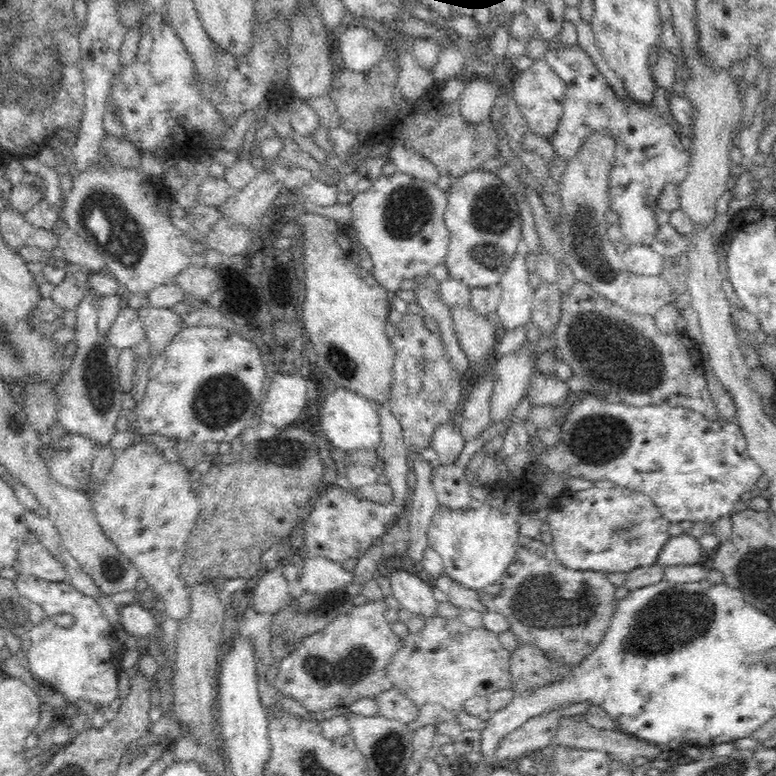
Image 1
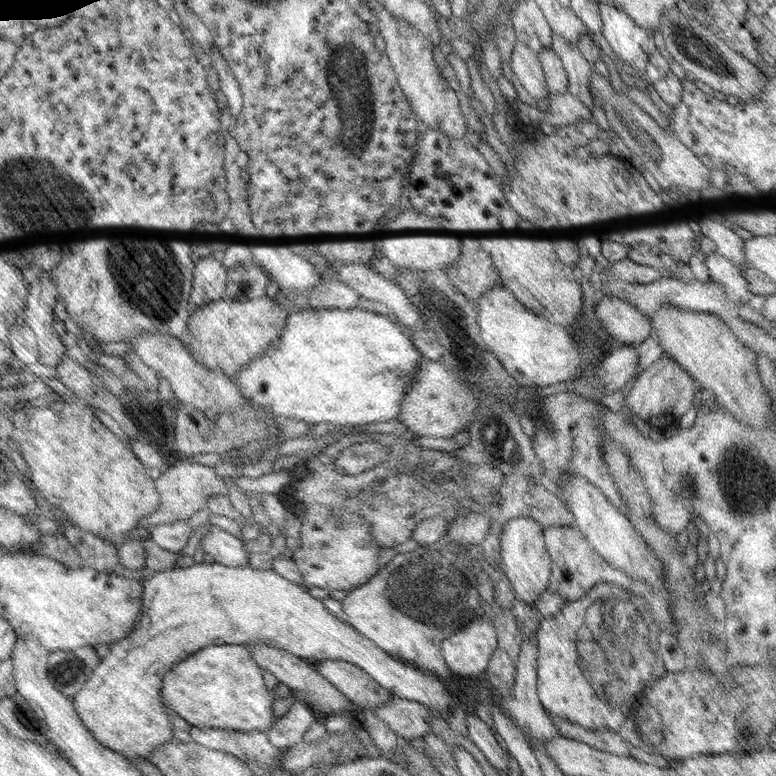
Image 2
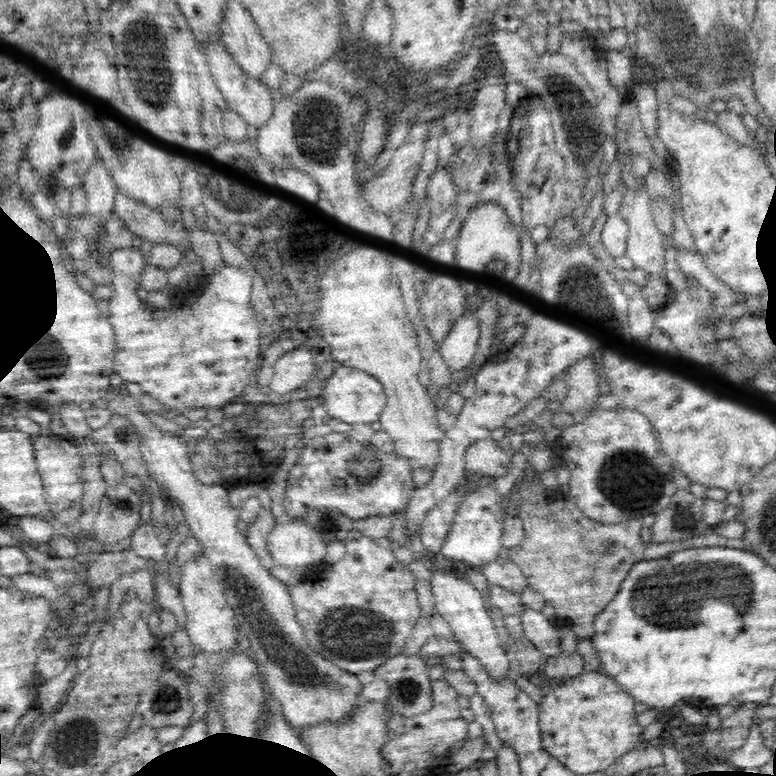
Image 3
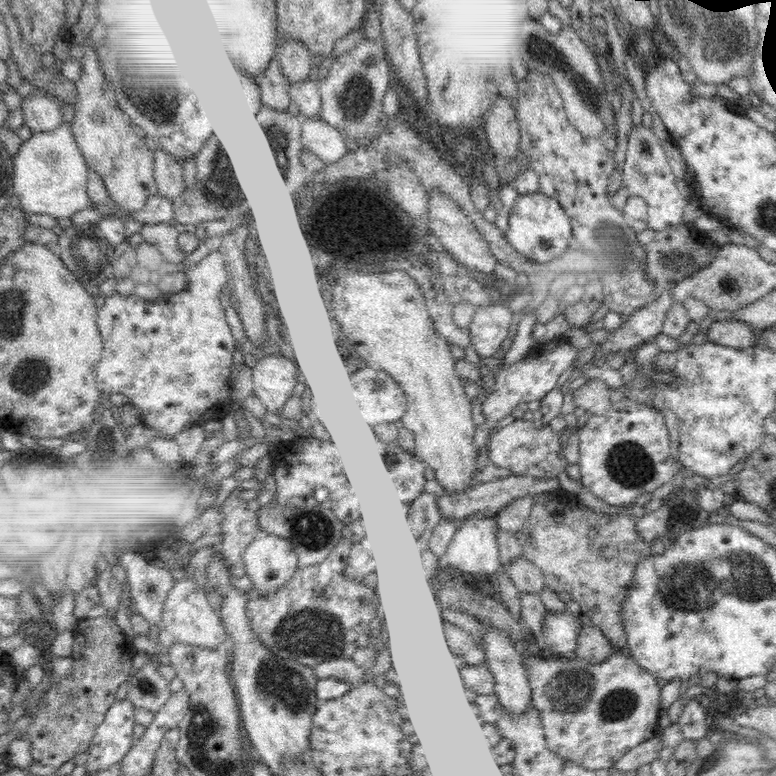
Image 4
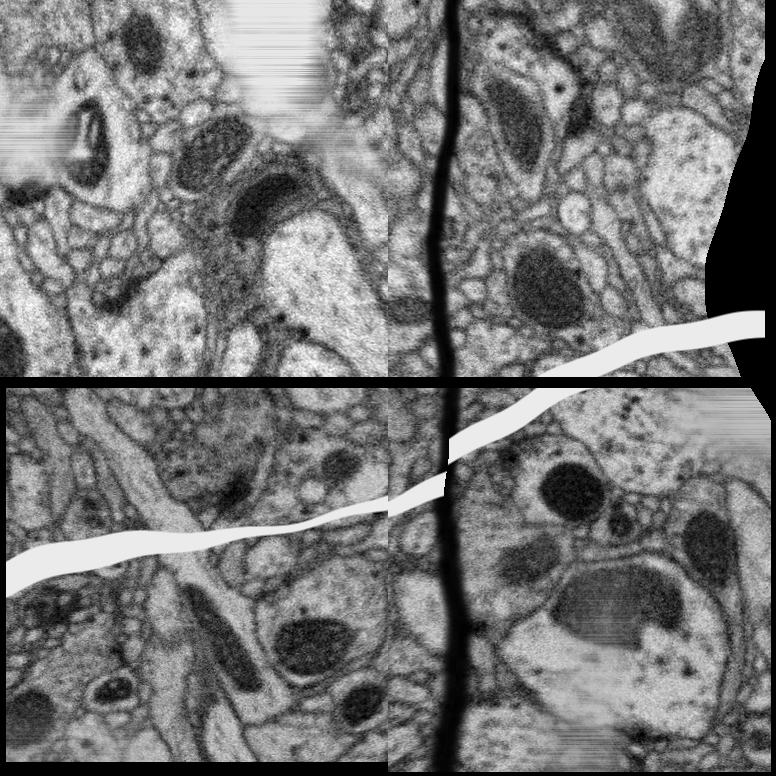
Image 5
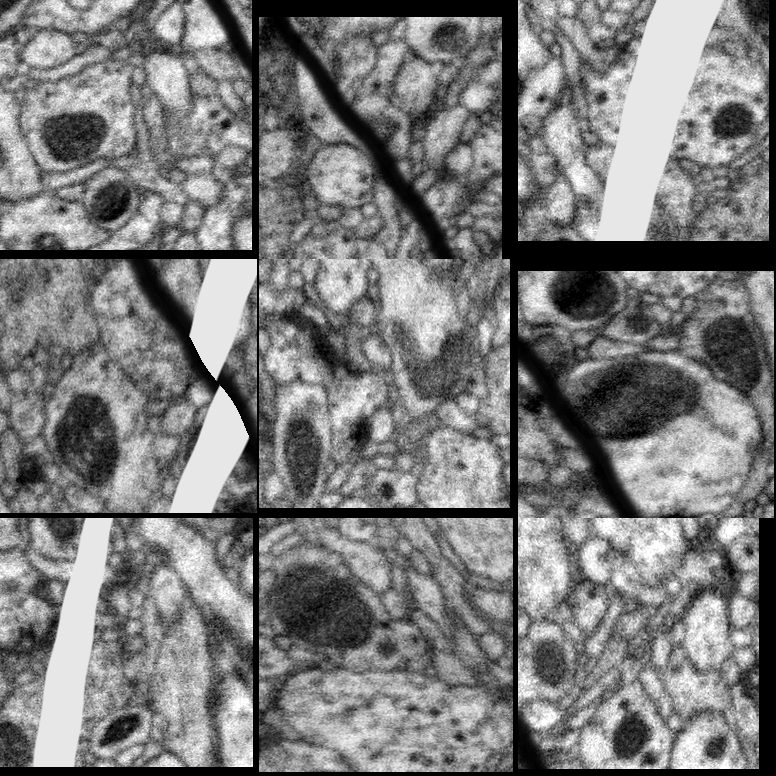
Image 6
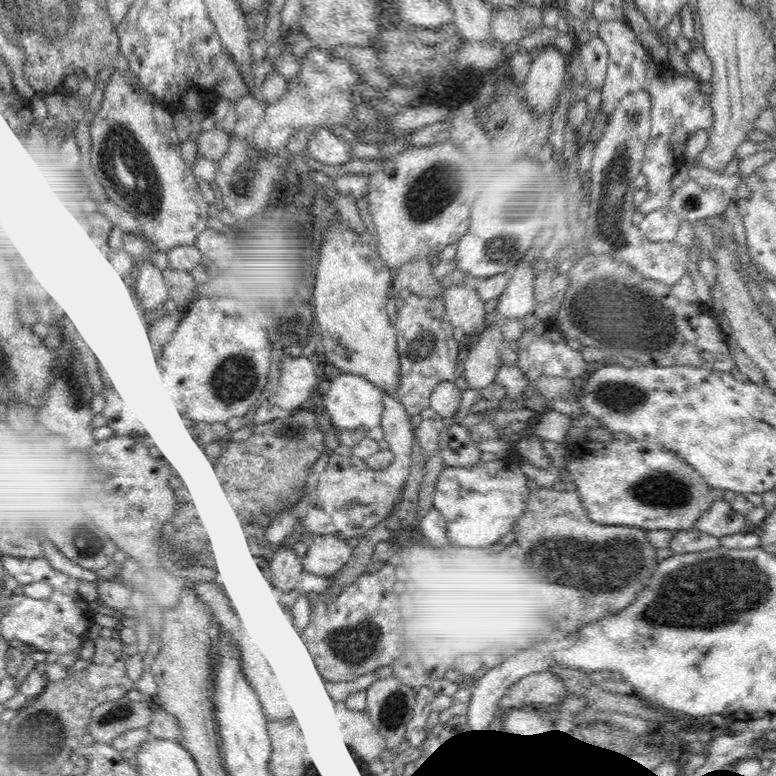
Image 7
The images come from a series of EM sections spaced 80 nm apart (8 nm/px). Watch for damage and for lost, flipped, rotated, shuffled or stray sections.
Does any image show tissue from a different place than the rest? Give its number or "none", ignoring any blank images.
2

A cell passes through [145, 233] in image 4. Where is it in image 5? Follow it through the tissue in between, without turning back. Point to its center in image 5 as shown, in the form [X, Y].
[82, 216]

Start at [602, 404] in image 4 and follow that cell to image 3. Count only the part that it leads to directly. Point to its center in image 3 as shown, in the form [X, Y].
[581, 380]

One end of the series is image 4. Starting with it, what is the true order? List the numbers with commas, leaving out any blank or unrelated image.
4, 3, 5, 6, 7, 1

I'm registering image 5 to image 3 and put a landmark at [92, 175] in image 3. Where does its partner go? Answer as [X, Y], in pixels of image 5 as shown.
[54, 187]

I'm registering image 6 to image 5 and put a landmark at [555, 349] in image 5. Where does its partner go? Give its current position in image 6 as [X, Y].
[320, 662]

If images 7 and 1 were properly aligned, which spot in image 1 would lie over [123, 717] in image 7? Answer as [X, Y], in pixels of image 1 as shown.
[145, 755]

